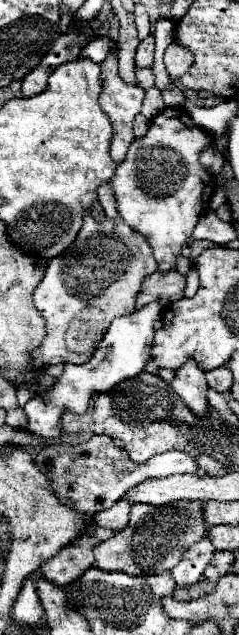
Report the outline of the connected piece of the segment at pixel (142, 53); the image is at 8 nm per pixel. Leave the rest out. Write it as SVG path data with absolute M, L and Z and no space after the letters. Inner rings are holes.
M148 34L136 50L136 68L152 68L154 64L154 34Z

